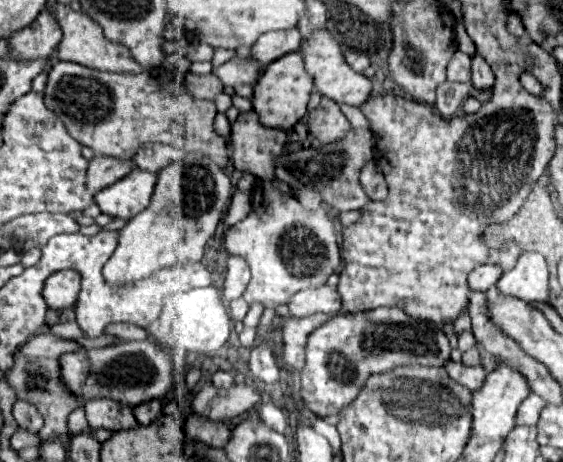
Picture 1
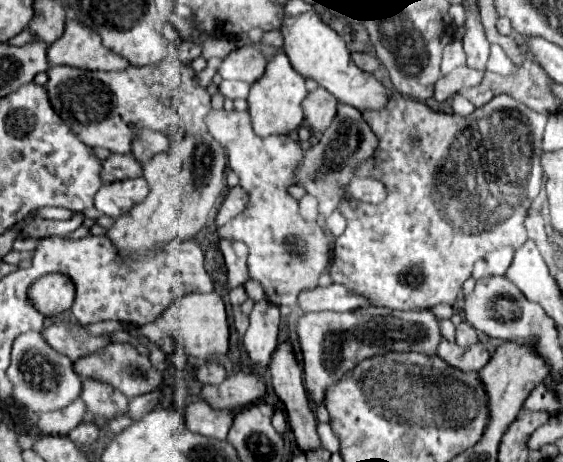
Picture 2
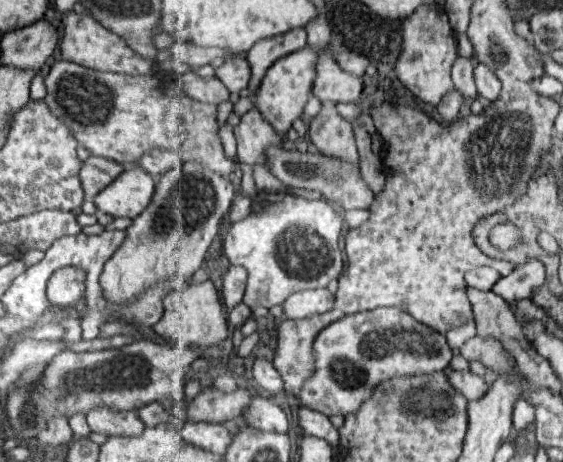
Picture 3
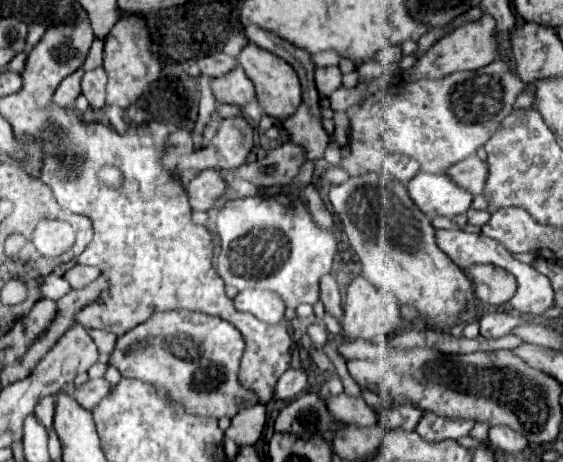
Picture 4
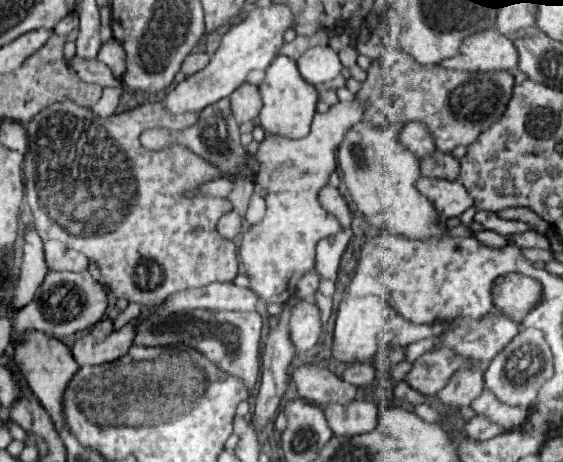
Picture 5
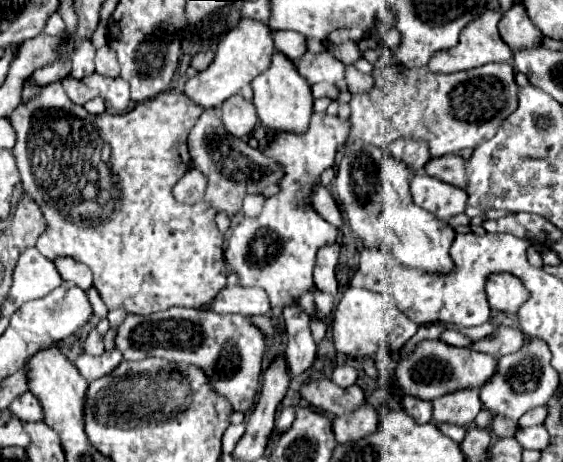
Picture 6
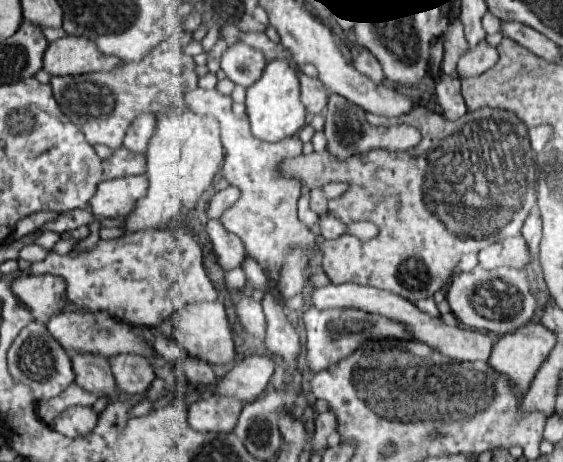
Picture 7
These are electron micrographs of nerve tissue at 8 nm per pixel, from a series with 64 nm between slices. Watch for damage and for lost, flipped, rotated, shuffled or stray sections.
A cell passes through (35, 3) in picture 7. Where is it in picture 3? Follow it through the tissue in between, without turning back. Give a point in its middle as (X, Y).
(30, 47)

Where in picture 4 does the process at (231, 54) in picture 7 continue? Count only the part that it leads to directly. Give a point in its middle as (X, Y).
(328, 78)

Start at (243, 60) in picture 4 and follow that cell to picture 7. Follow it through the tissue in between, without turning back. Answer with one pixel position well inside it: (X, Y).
(274, 108)

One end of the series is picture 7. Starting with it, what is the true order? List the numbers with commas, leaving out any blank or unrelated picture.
7, 5, 2, 6, 1, 3, 4

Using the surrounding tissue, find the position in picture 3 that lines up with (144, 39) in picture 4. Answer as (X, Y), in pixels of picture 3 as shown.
(418, 39)

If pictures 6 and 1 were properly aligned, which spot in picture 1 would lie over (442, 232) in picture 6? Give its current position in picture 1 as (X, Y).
(120, 232)

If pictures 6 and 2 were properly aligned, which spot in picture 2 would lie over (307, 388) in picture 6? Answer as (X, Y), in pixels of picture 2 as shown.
(255, 388)

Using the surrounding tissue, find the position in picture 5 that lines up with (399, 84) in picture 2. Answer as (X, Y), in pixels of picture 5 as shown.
(163, 84)

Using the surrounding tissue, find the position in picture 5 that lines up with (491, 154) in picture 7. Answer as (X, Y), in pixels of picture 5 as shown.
(71, 154)

